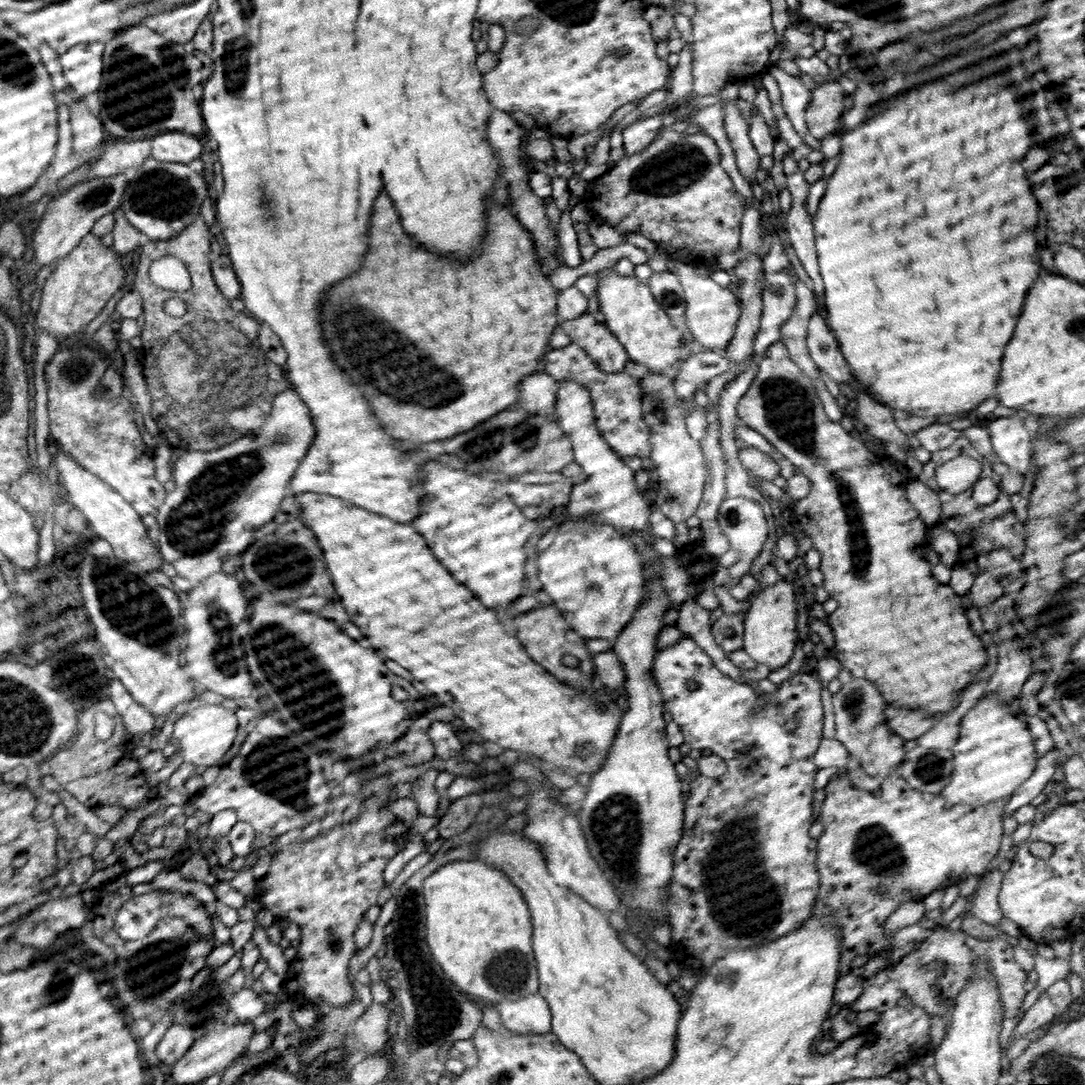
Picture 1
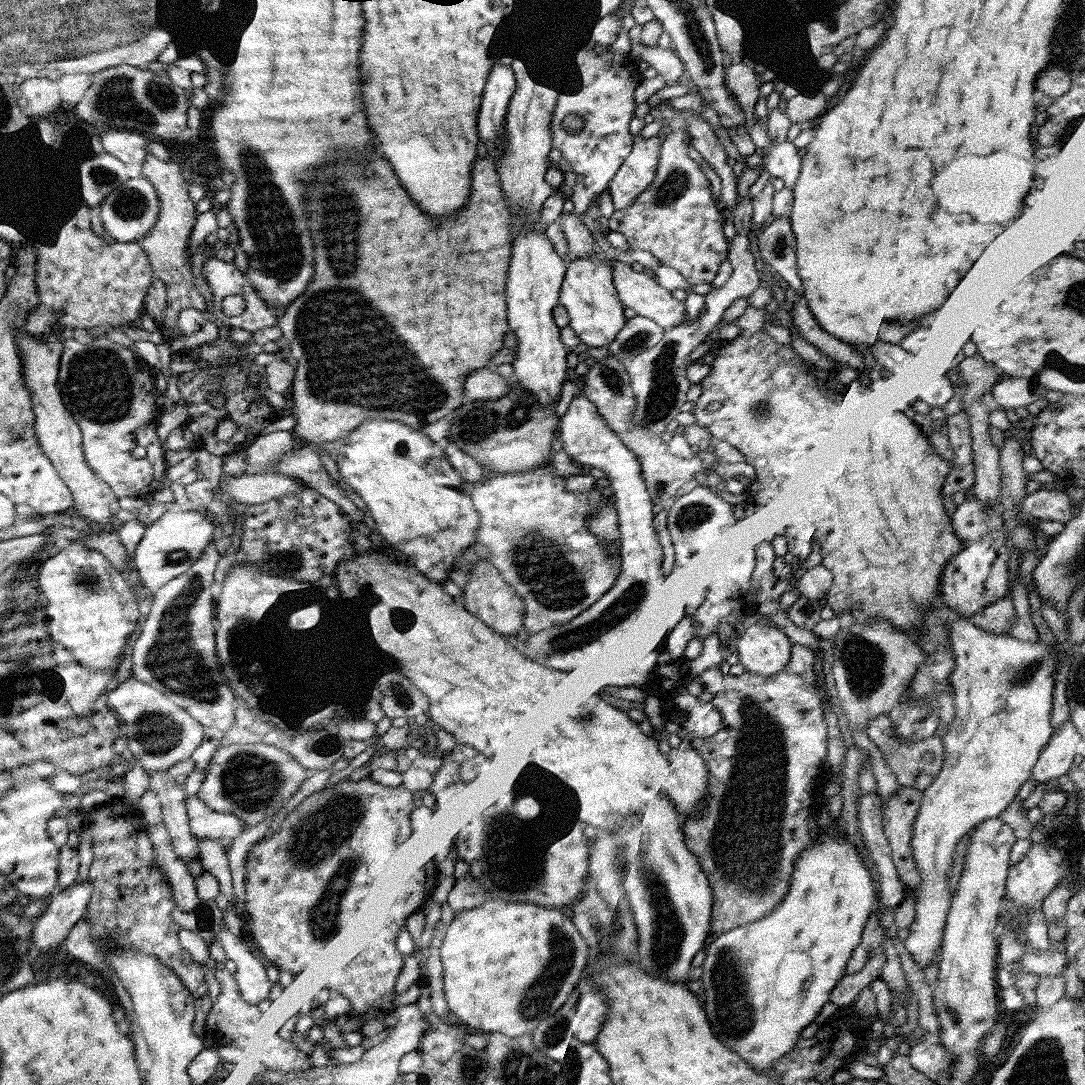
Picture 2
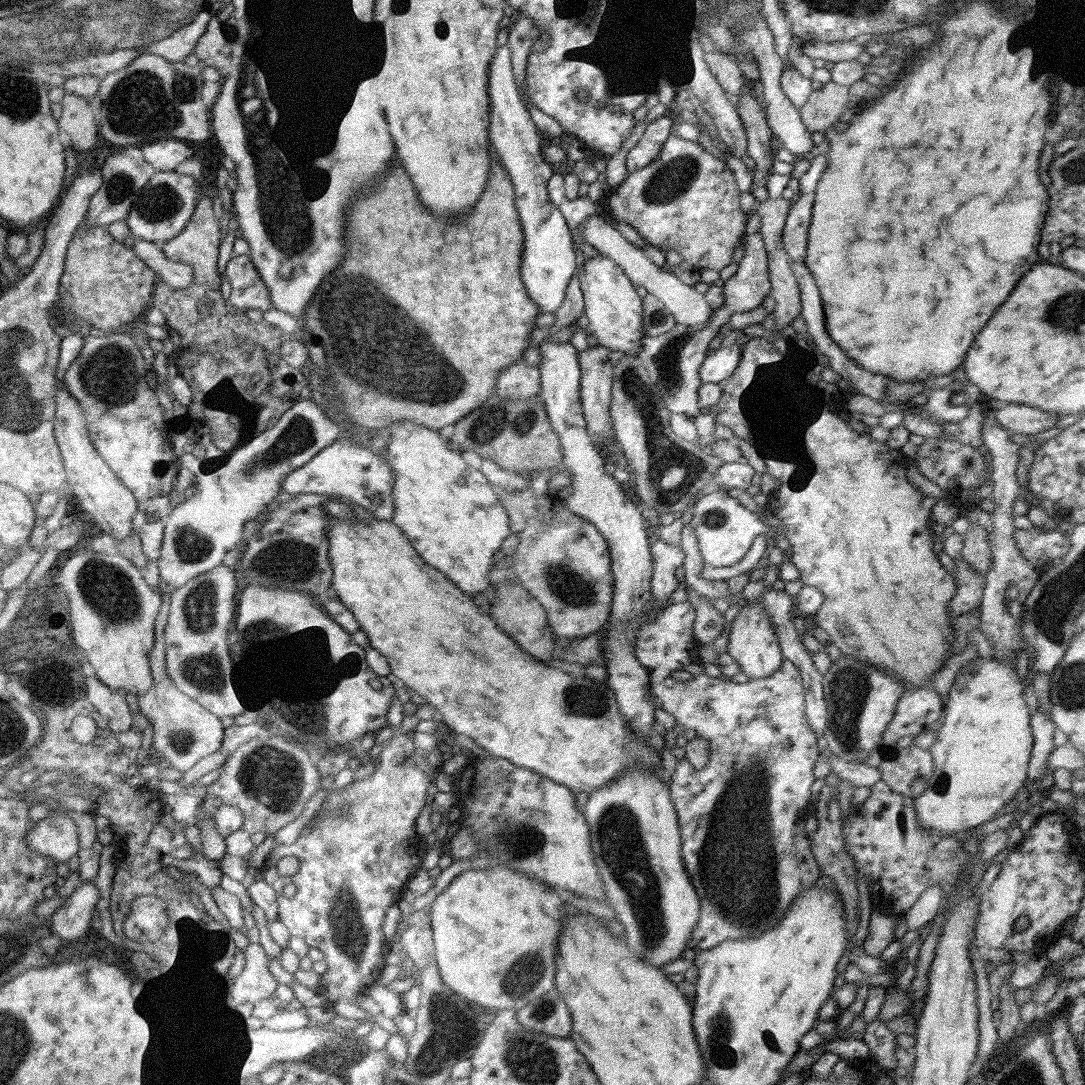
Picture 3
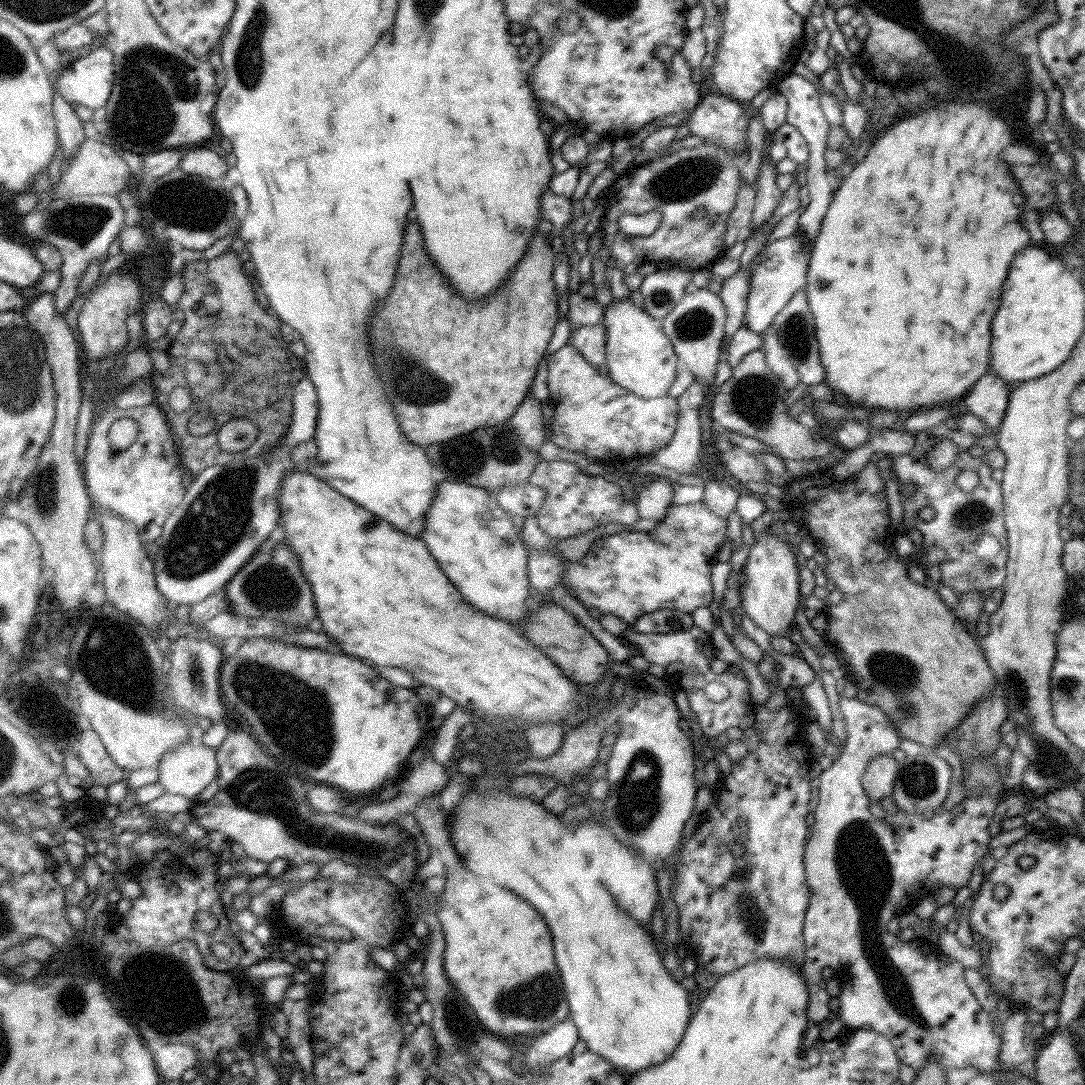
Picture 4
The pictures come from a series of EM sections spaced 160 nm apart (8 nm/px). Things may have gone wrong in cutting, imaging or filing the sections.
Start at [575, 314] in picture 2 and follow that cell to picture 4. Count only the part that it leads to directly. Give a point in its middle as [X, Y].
[638, 356]

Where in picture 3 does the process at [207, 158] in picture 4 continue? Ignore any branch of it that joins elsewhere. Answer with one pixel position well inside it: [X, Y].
[167, 155]

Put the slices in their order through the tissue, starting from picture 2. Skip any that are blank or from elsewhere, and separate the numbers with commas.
2, 3, 1, 4

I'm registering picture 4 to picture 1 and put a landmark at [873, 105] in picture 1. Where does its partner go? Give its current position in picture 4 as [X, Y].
[884, 102]

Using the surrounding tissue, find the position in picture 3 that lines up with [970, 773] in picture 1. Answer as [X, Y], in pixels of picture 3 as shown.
[960, 782]

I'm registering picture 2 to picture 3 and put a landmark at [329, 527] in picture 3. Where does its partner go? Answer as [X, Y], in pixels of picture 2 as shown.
[314, 533]

